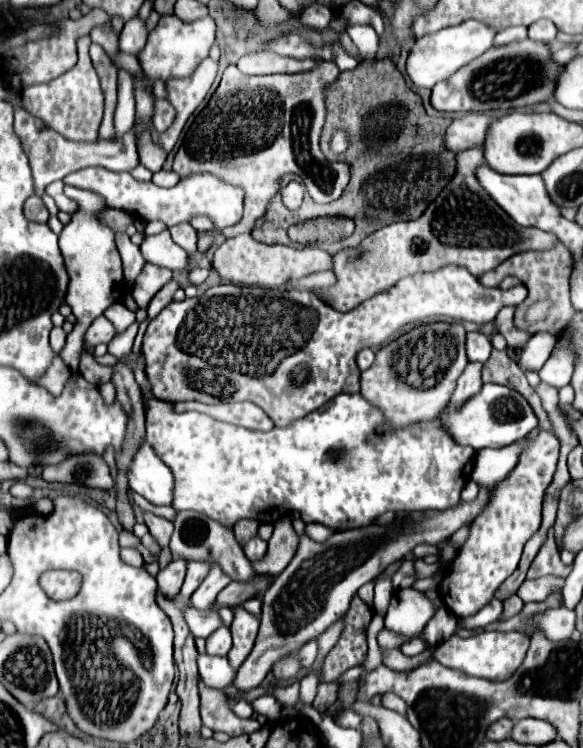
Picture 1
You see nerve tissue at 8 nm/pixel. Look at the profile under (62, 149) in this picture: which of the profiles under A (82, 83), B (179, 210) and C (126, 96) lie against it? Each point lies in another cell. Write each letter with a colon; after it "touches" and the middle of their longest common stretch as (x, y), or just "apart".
A: touches (55, 130)
B: touches (96, 166)
C: touches (122, 136)

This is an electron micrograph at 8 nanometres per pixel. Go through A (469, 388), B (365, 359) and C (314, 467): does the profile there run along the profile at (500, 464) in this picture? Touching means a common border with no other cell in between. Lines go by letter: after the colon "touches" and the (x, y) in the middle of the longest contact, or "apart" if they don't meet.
A: apart
B: apart
C: touches (473, 465)

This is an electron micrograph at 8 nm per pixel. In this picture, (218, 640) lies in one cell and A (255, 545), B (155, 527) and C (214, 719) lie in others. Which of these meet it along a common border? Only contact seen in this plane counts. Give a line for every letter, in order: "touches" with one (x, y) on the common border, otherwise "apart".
A: apart
B: apart
C: apart

